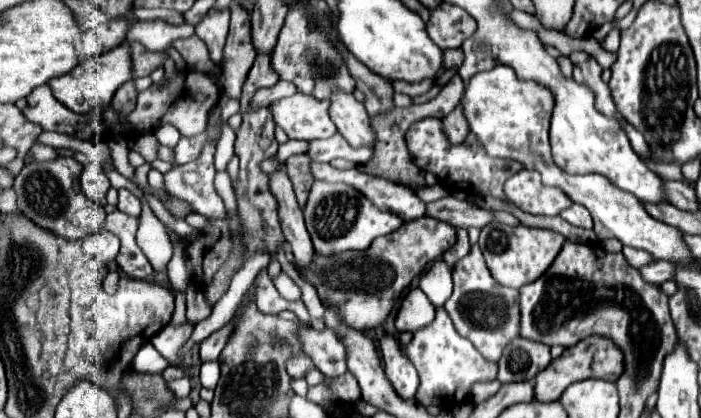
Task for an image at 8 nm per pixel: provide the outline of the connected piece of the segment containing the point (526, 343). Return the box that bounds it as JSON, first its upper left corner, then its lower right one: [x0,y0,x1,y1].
[498,336,550,384]

